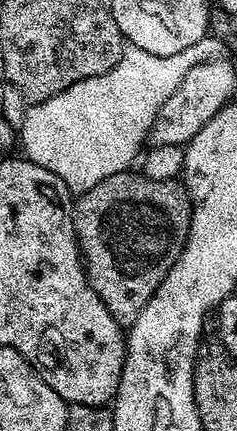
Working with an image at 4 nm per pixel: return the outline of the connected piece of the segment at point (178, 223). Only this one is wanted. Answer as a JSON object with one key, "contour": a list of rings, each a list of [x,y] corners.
{"contour":[[[136,170],[114,174],[75,197],[72,225],[80,247],[80,259],[84,262],[84,272],[94,294],[102,298],[106,310],[110,310],[114,322],[118,322],[121,328],[131,328],[138,314],[142,314],[142,306],[146,306],[154,290],[162,286],[162,278],[166,278],[170,266],[174,266],[186,246],[191,217],[192,203],[179,179],[151,180]]]}

